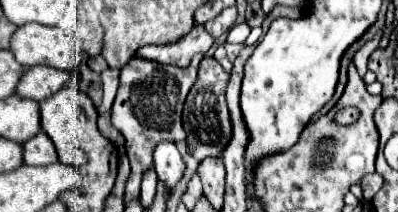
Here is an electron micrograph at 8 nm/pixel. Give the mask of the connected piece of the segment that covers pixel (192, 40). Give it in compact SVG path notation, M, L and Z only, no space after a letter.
M192 29L186 37L172 45L160 45L160 47L142 47L136 51L138 57L152 59L158 63L188 67L192 57L198 53L206 53L214 43L214 37L206 33L206 29Z

